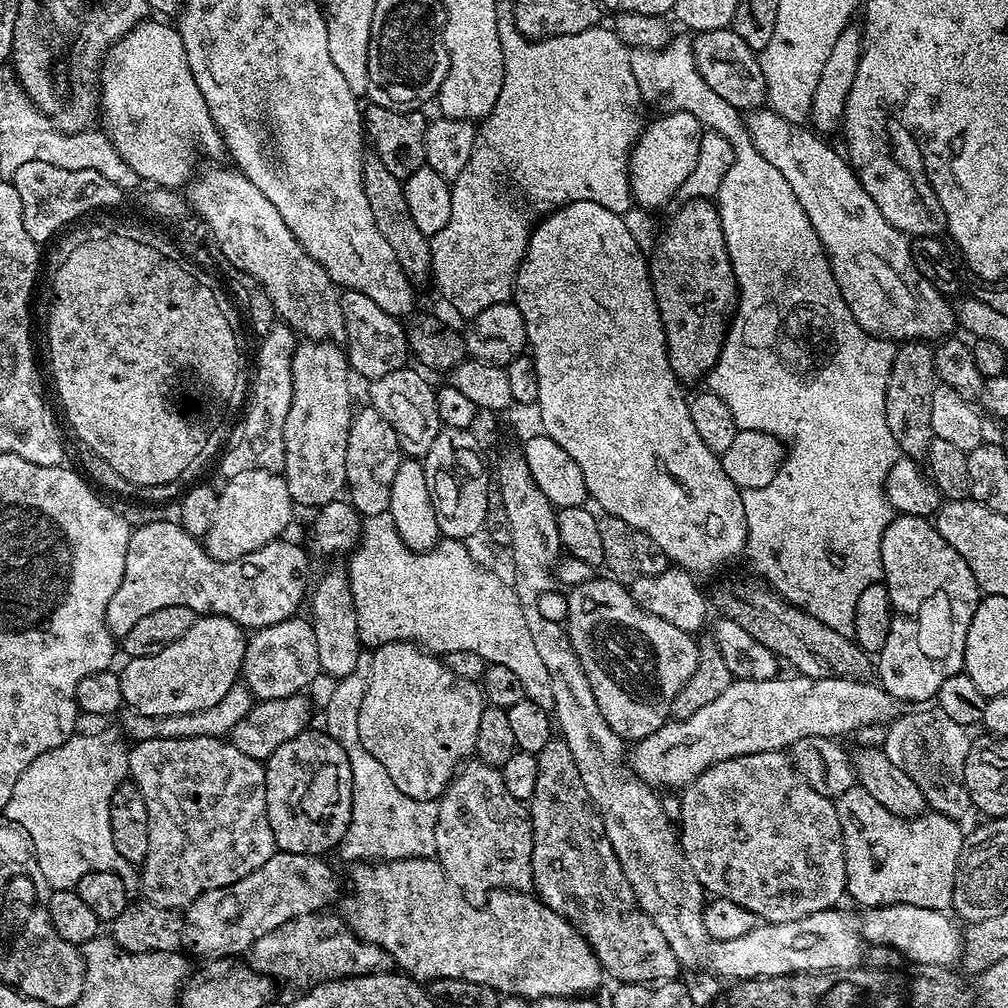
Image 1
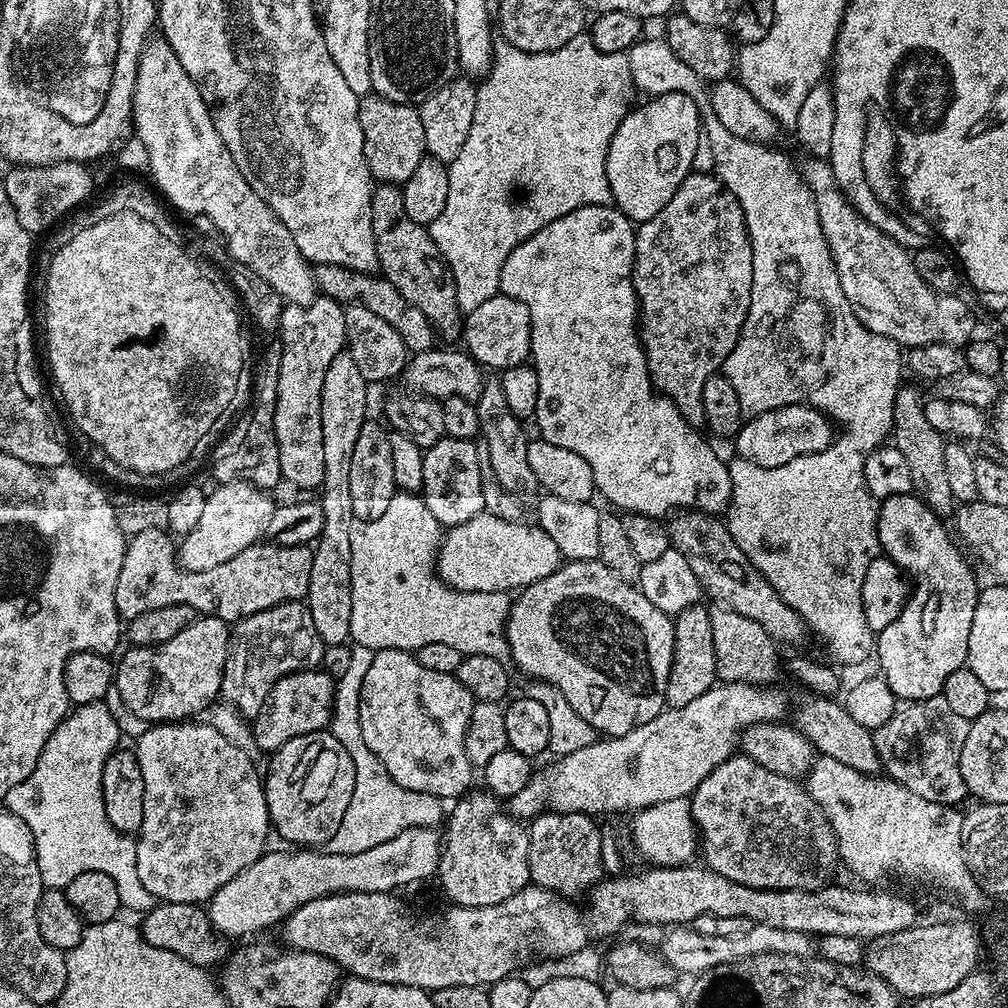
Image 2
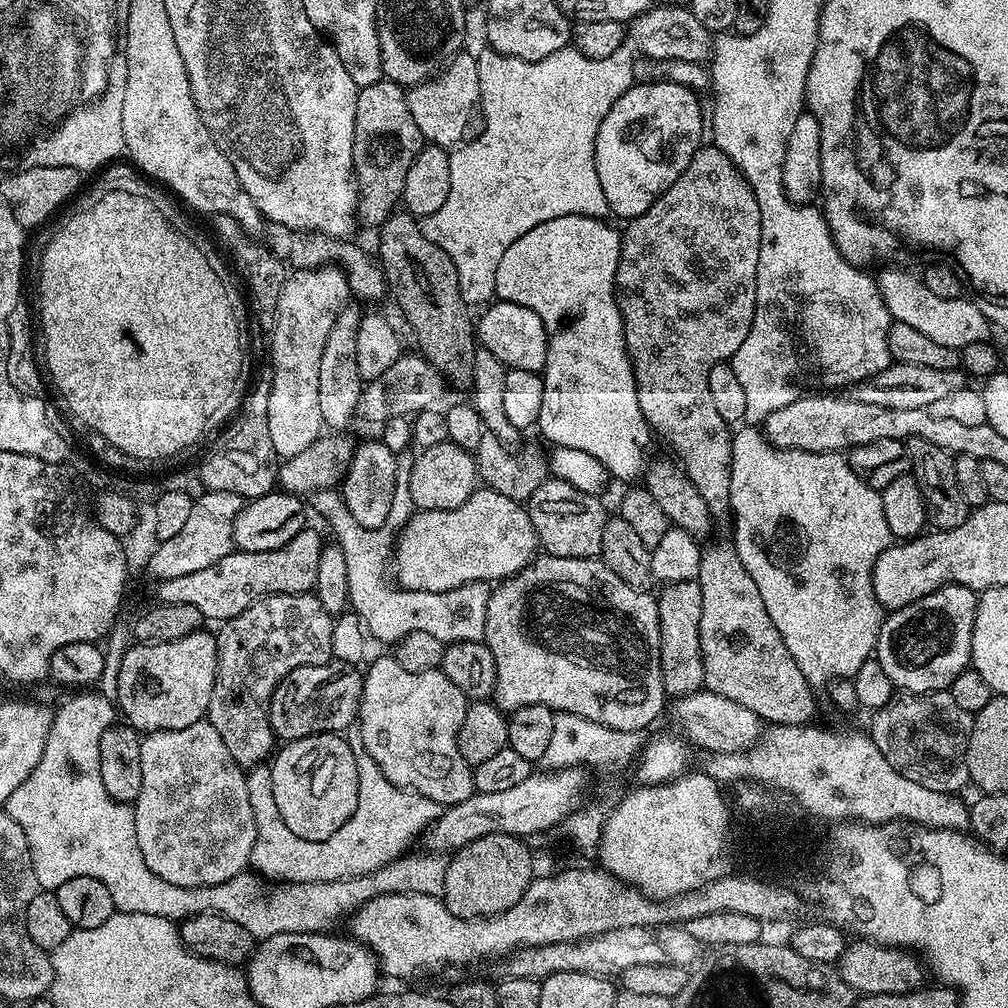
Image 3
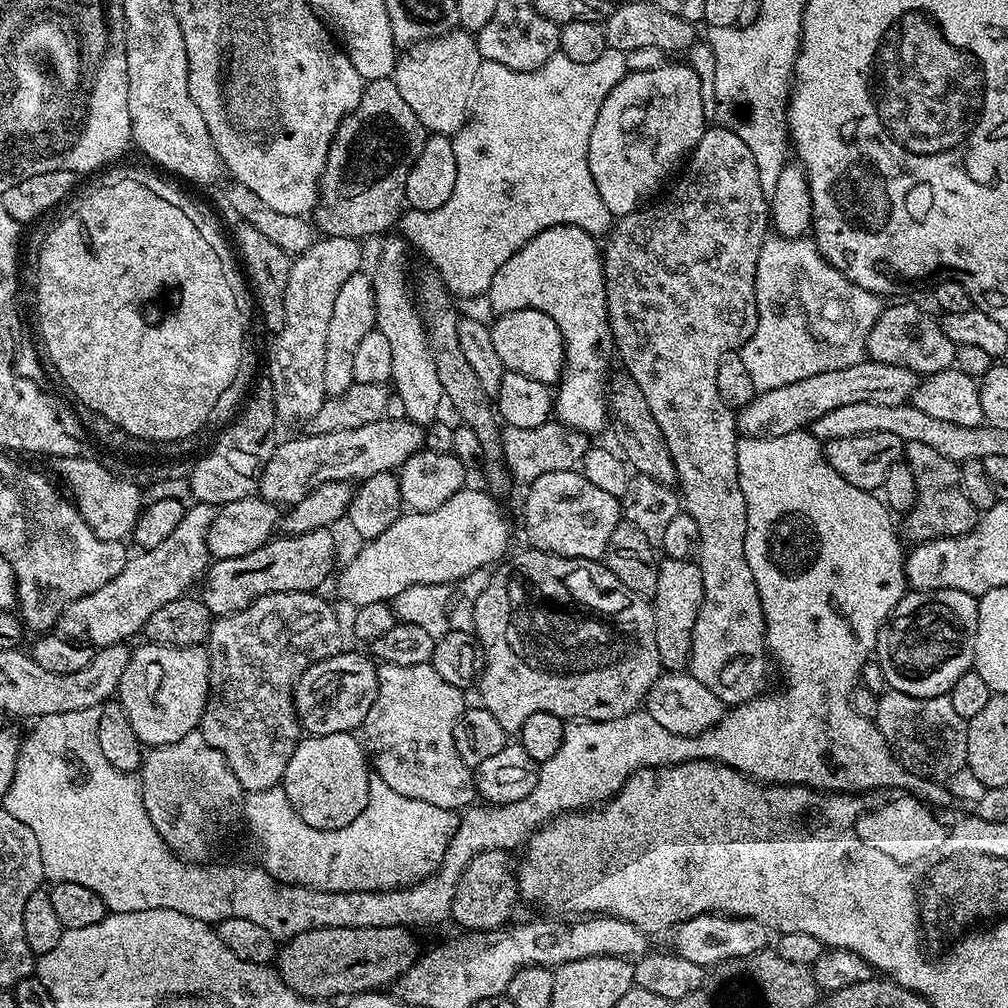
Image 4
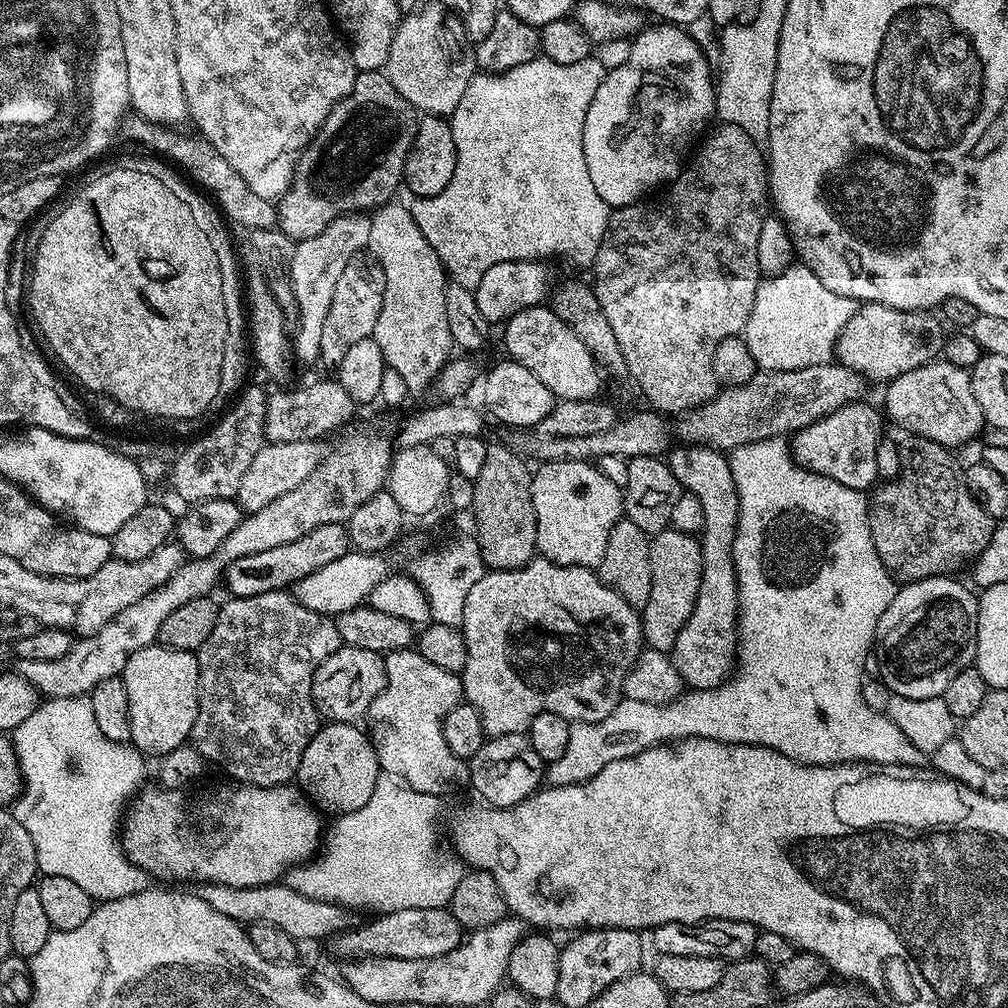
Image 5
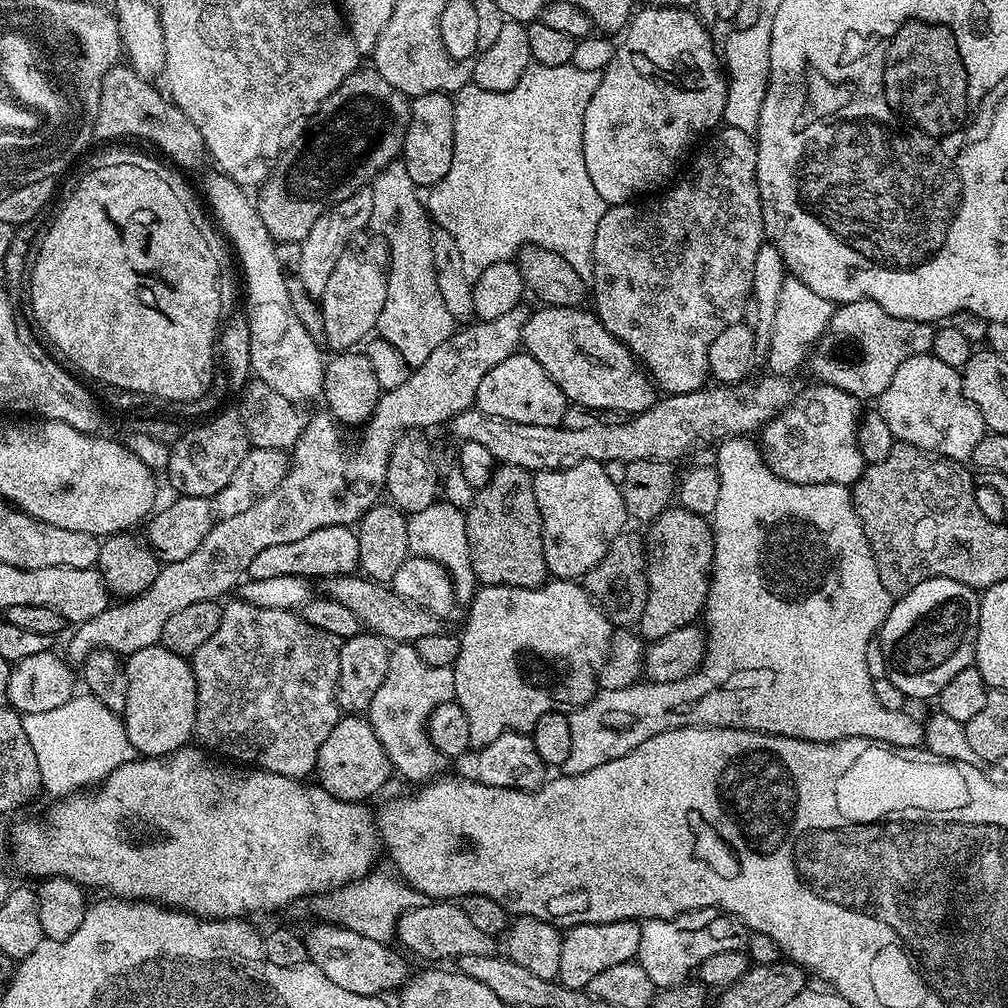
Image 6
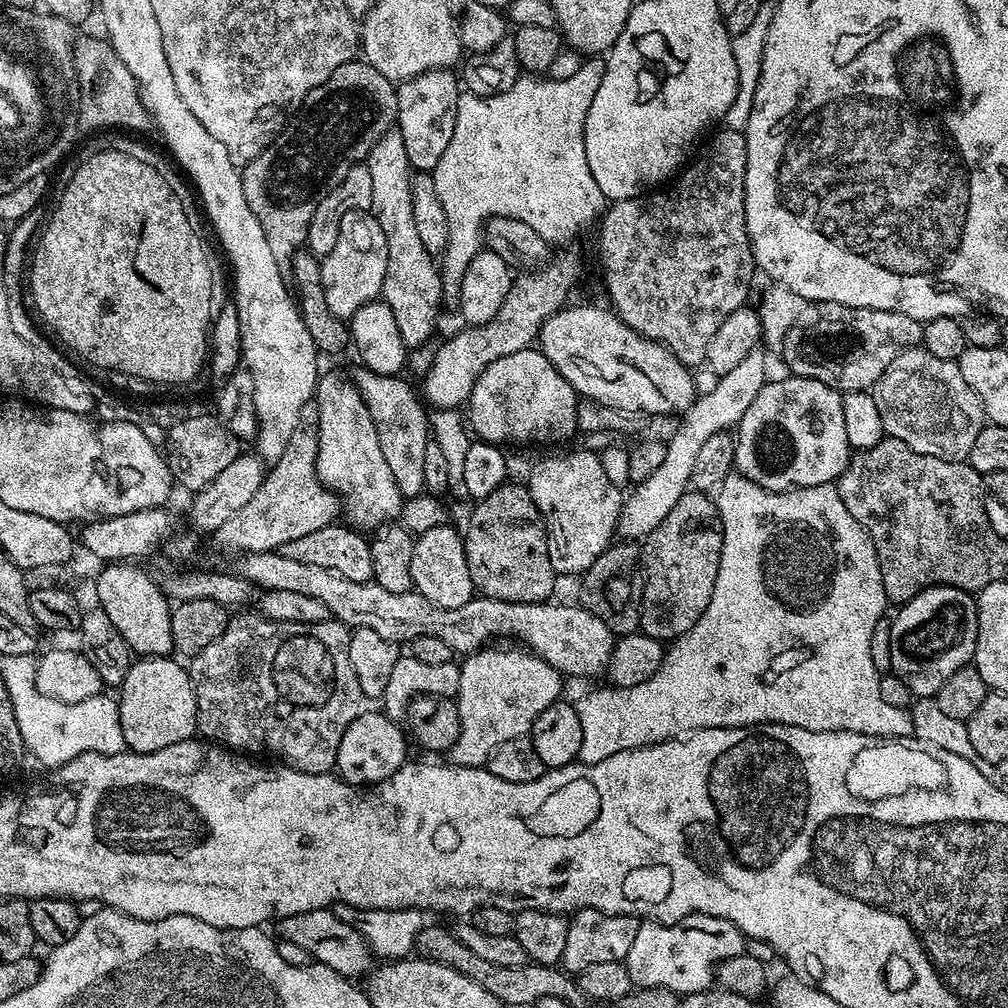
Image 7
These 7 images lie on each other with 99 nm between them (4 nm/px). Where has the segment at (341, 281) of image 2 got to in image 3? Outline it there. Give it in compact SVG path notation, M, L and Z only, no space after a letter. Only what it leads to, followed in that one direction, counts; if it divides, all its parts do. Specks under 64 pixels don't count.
M269 223L266 228L268 232L267 243L272 252L275 253L279 260L284 261L289 269L295 270L301 268L302 270L310 270L311 268L322 268L331 265L335 262L339 267L343 268L346 278L348 279L348 290L353 297L356 296L360 300L380 300L386 296L386 281L384 279L384 271L380 268L379 263L375 259L372 260L360 248L355 248L354 245L348 244L352 242L345 242L343 239L335 236L327 236L321 232L299 232L290 226L282 226L281 224Z

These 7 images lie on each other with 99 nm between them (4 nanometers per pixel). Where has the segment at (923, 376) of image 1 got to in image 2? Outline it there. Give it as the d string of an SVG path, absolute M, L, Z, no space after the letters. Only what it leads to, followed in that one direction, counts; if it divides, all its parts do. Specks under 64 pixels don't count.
M901 386L897 390L892 407L894 446L898 450L902 450L906 463L910 465L912 487L920 499L925 500L937 516L948 518L955 513L958 505L950 490L950 481L946 474L946 450L944 449L946 440L938 430L934 430L934 426L930 426L929 420L926 419L925 403L926 396L923 396L916 388Z

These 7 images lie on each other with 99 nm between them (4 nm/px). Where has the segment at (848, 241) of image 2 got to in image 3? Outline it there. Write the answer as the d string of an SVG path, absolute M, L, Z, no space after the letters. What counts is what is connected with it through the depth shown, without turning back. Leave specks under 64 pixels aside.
M888 268L878 276L880 294L884 298L884 305L892 315L893 321L914 326L914 330L926 334L933 342L941 346L962 349L970 346L970 342L982 342L989 339L990 322L986 318L983 307L969 298L951 300L950 298L937 298L926 290L923 279L919 275L911 276L900 268Z

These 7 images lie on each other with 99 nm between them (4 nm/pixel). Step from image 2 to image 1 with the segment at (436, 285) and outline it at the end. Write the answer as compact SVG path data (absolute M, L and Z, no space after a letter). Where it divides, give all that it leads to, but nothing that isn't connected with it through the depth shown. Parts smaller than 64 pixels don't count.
M374 154L365 155L362 166L362 190L366 194L366 202L370 202L370 214L374 214L374 226L382 238L386 238L389 246L394 246L394 258L398 258L398 266L413 282L429 279L432 270L432 241L422 230L418 230L404 193L404 180L390 174L386 170L386 162Z

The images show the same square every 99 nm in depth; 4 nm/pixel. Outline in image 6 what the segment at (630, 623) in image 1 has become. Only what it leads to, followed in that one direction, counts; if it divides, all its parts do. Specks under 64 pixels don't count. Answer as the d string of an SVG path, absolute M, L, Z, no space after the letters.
M552 578L536 588L486 584L477 587L467 608L468 625L465 626L464 632L459 633L460 653L452 668L452 673L454 674L454 690L456 691L454 699L456 703L462 706L462 710L466 714L466 722L470 722L470 742L473 749L490 746L490 742L494 742L494 738L502 738L502 734L507 732L531 733L533 726L538 722L538 718L542 718L542 714L547 712L563 712L567 714L573 708L581 708L582 705L590 702L593 696L596 695L600 671L605 666L609 650L612 649L614 625L605 614L604 609L586 591L583 583Z

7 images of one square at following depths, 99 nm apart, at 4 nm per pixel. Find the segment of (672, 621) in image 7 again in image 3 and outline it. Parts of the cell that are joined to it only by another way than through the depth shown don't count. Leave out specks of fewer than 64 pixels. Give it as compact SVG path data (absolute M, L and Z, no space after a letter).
M699 579L666 584L659 589L656 605L660 623L660 669L662 686L669 697L685 696L704 688L702 666L702 590Z

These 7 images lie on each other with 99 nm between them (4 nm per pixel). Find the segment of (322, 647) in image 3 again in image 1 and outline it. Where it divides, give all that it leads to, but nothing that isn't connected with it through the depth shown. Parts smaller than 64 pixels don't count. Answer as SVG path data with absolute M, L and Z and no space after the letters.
M292 616L286 622L255 629L246 639L244 661L240 667L243 683L257 701L273 700L303 693L321 673L318 638L314 638L311 619Z

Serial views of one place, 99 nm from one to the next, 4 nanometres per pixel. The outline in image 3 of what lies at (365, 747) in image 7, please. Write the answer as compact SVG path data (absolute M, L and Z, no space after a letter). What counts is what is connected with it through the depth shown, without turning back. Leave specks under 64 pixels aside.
M319 732L287 741L281 748L271 757L270 765L274 806L278 806L282 822L298 838L330 838L358 806L358 766L347 739L334 732Z

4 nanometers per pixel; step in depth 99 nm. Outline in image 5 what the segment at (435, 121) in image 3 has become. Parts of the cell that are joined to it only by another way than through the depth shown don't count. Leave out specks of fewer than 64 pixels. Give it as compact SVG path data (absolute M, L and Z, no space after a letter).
M424 2L401 19L390 42L386 75L394 90L398 90L398 94L402 94L417 113L448 118L458 102L462 102L462 94L466 94L470 71L452 53L452 40L444 25L444 15L446 9L443 3Z

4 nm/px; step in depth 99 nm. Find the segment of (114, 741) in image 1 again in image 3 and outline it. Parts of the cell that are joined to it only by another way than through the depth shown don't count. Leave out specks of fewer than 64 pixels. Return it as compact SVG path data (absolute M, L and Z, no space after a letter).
M80 690L65 702L64 708L56 708L52 717L50 734L46 738L46 750L42 750L42 758L38 766L10 794L6 811L14 822L22 826L26 834L26 842L30 850L30 858L34 866L34 878L38 878L40 888L54 890L66 882L66 878L89 876L98 878L110 890L114 898L114 906L118 912L133 912L134 914L154 914L158 918L166 918L173 922L183 922L188 916L197 916L203 912L218 912L220 915L246 926L257 941L270 938L274 934L298 934L299 932L322 932L331 929L335 920L343 921L351 917L366 902L388 894L417 892L443 897L444 875L448 869L448 860L440 854L425 854L426 856L405 855L399 860L382 866L370 874L362 874L358 878L346 878L334 882L306 882L305 884L284 884L277 892L269 896L256 896L257 877L252 874L241 874L214 886L187 888L172 886L164 882L146 866L142 858L142 850L136 845L136 813L129 805L112 799L106 794L106 786L102 784L100 773L100 739L102 734L117 719L118 712L113 701L98 690Z

